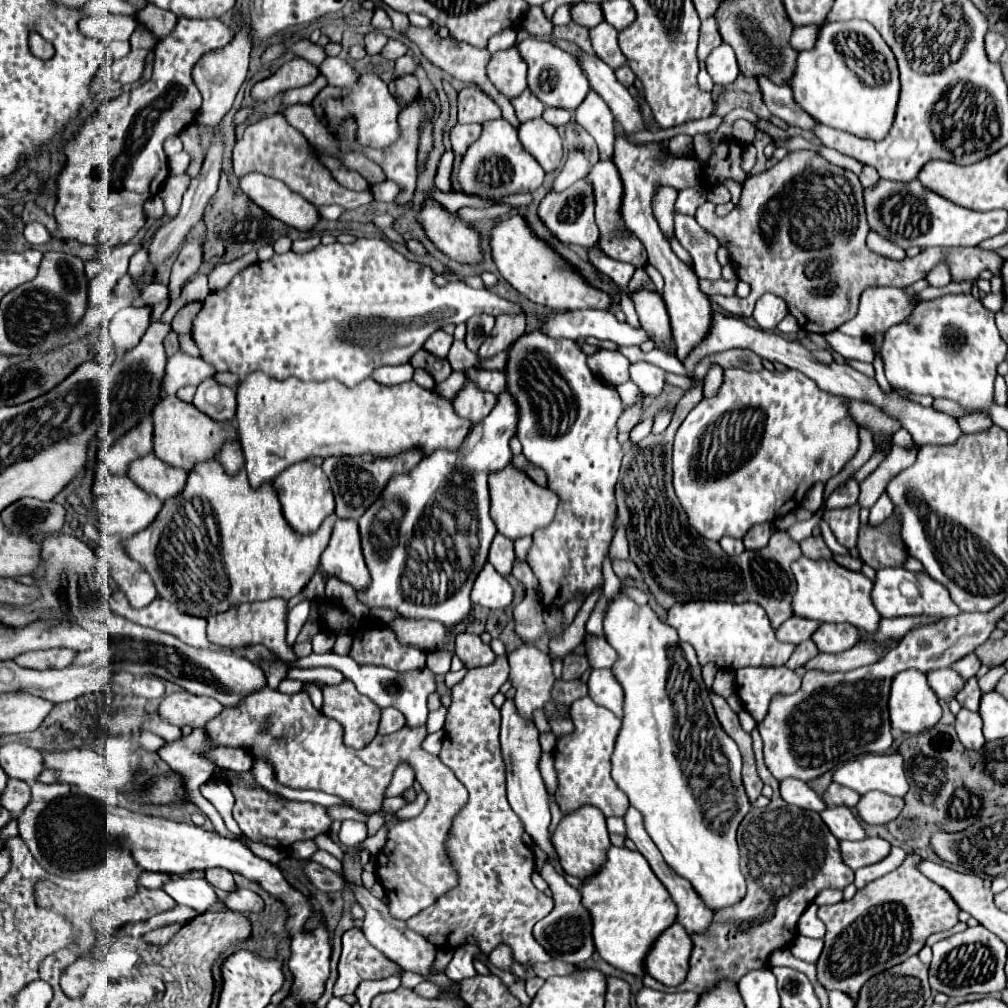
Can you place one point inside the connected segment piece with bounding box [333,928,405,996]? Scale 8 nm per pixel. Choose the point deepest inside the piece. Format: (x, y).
(359, 961)

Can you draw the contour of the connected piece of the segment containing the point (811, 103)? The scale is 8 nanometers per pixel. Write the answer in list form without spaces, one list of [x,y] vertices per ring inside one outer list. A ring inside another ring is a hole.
[[[863,20],[825,22],[819,32],[817,44],[811,50],[799,54],[797,70],[791,80],[791,90],[793,90],[795,102],[801,108],[805,108],[817,122],[843,130],[843,132],[849,132],[849,134],[855,134],[859,138],[883,140],[889,134],[891,124],[895,120],[895,110],[897,110],[899,90],[901,90],[899,68],[897,68],[897,60],[895,60],[891,48],[885,44],[885,40],[879,36],[875,26],[871,26],[869,22],[863,22]],[[841,32],[863,32],[863,36],[867,36],[867,40],[871,42],[873,50],[881,50],[881,54],[885,56],[885,70],[889,72],[883,86],[867,86],[845,64],[843,54],[837,50],[837,38]]]

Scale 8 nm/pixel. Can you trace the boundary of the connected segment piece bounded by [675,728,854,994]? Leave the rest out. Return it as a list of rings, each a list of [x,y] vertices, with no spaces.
[[[757,728],[751,732],[757,772],[765,784],[773,788],[773,798],[765,808],[753,808],[737,830],[741,852],[741,872],[747,880],[747,894],[735,906],[717,910],[707,934],[695,934],[697,946],[689,960],[689,974],[675,990],[691,990],[705,994],[721,980],[739,984],[739,978],[751,970],[769,968],[773,952],[789,948],[797,936],[797,922],[807,906],[821,890],[833,888],[843,891],[853,883],[854,871],[843,864],[839,842],[827,830],[817,812],[809,812],[783,802],[779,794],[779,780],[775,780],[765,762]]]

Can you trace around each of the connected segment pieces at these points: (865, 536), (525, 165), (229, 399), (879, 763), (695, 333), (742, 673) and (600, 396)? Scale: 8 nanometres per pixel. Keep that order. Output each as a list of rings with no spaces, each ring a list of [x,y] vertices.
[[[893,512],[885,522],[877,526],[871,526],[869,522],[861,524],[857,550],[859,550],[859,558],[875,570],[903,566],[909,554],[901,538],[899,514]]]
[[[503,118],[495,122],[485,122],[483,132],[477,142],[473,142],[463,156],[463,162],[457,172],[461,190],[467,194],[475,194],[481,198],[499,198],[505,194],[519,192],[535,192],[545,178],[539,162],[523,148],[519,142],[517,130]]]
[[[213,376],[205,378],[197,386],[193,404],[215,420],[233,420],[235,418],[235,388],[219,384]]]
[[[863,754],[843,764],[835,774],[833,782],[853,788],[859,794],[879,790],[891,796],[905,796],[909,782],[903,768],[903,756],[895,754]]]
[[[627,134],[615,136],[613,162],[619,168],[619,174],[621,174],[621,180],[623,180],[623,186],[625,186],[623,206],[621,206],[623,220],[627,222],[627,228],[645,244],[649,262],[661,272],[661,276],[665,280],[663,298],[667,302],[667,310],[669,310],[669,316],[671,316],[671,328],[673,328],[673,338],[675,338],[675,346],[677,346],[677,358],[683,360],[689,354],[689,350],[705,338],[705,334],[711,326],[711,304],[709,304],[707,294],[699,288],[699,278],[697,278],[695,270],[689,268],[685,262],[681,262],[673,254],[669,242],[665,240],[661,228],[655,222],[655,216],[651,212],[651,200],[653,200],[655,188],[659,184],[669,184],[669,186],[675,186],[675,188],[689,188],[689,186],[699,184],[701,182],[701,166],[697,164],[697,160],[673,156],[659,142],[633,144],[627,138]]]
[[[785,666],[739,668],[735,674],[737,674],[737,696],[741,698],[745,710],[753,714],[757,722],[763,722],[769,704],[775,696],[791,694],[801,686],[801,678]]]
[[[541,328],[525,332],[511,344],[511,348],[507,348],[505,390],[515,396],[515,402],[519,404],[517,438],[523,446],[525,458],[547,472],[549,488],[561,498],[553,522],[533,534],[533,546],[527,554],[527,562],[543,588],[543,606],[563,608],[573,594],[589,594],[595,586],[603,584],[601,562],[615,532],[615,484],[623,458],[623,446],[617,440],[615,424],[623,408],[617,390],[591,372],[587,358],[589,356],[581,350],[577,340],[555,340],[543,334]]]

